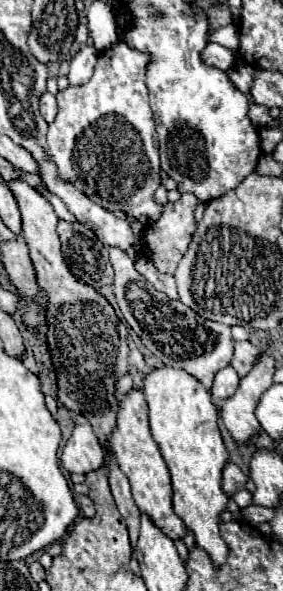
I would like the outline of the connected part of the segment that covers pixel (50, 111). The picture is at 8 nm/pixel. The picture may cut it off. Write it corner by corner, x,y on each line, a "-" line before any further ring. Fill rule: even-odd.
45,92
43,96
41,96
41,116
51,124
53,120
55,120
55,116
57,116
57,100
55,100
55,96
53,94
49,94
49,92

